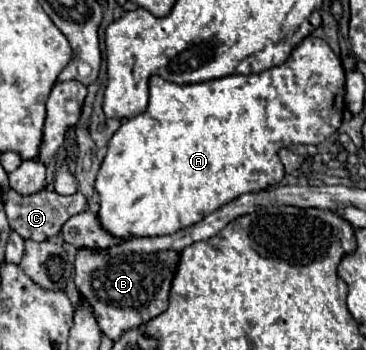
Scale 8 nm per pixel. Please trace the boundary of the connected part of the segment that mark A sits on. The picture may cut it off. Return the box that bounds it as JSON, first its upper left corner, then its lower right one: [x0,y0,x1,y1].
[96,37,346,237]

